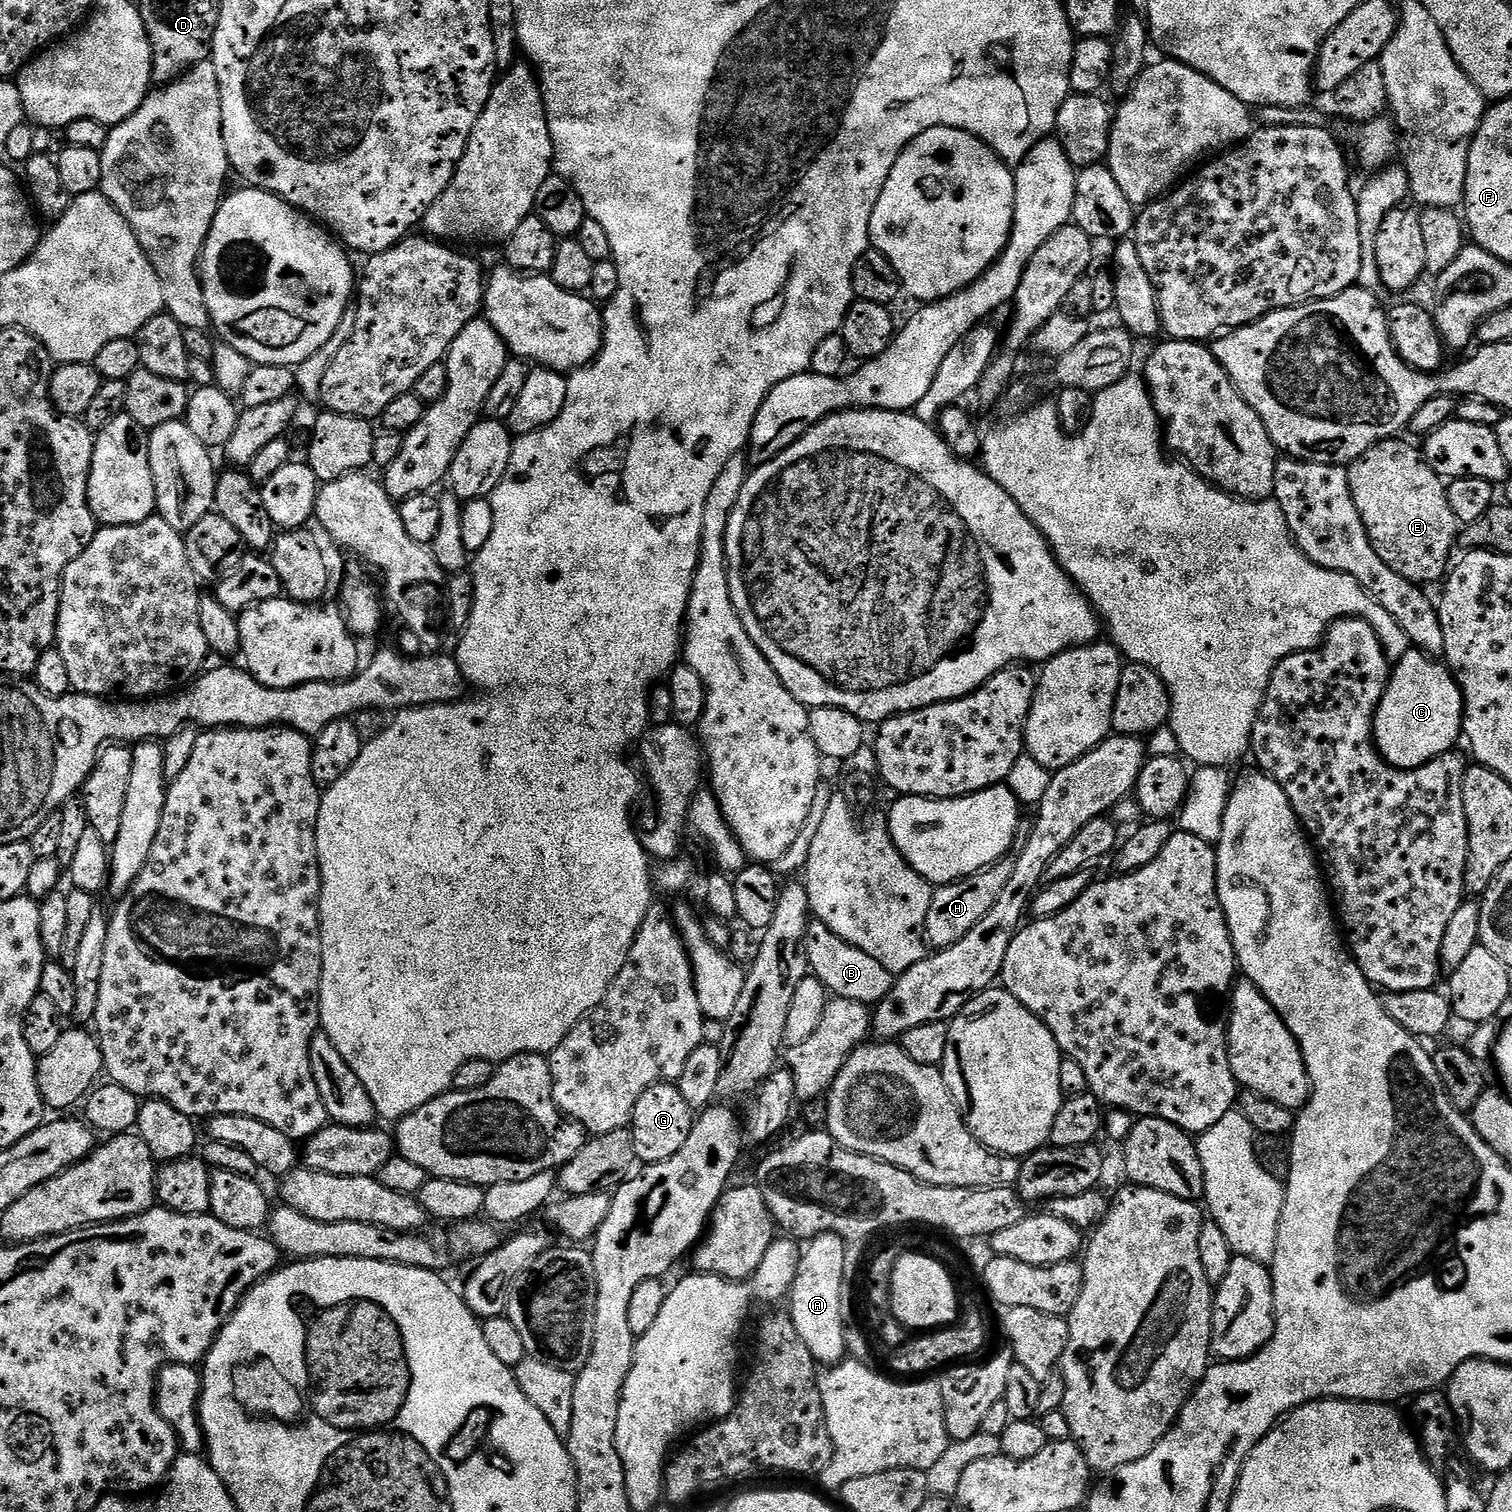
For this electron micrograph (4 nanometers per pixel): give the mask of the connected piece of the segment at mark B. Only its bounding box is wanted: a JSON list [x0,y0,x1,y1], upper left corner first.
[806,918,894,1006]

